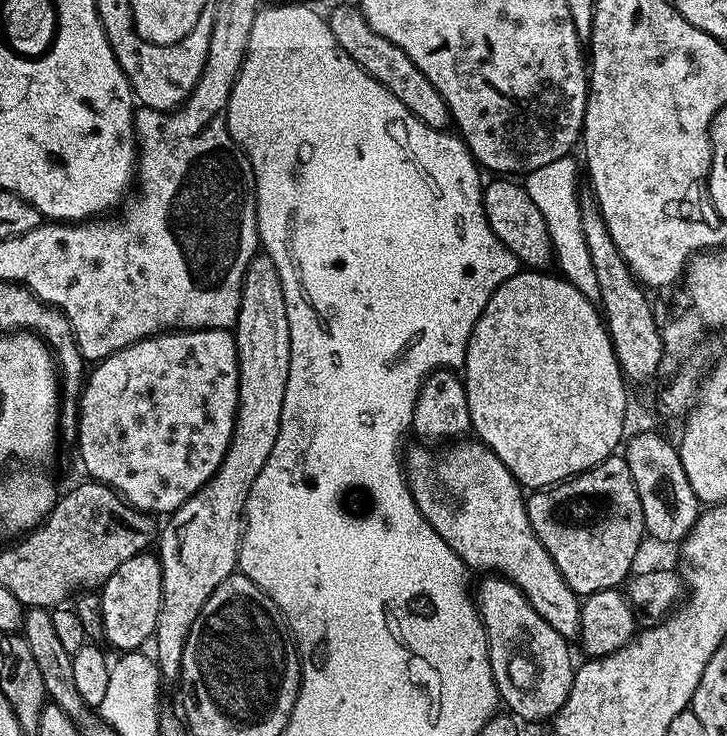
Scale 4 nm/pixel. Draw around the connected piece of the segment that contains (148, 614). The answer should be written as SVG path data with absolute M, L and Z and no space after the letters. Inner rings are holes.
M148 550L139 552L134 558L126 558L126 562L122 562L122 566L118 566L114 574L110 574L98 595L102 606L104 640L120 652L141 649L146 640L153 639L162 602L162 570L159 559Z

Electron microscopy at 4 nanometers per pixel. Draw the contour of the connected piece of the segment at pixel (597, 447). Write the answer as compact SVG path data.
M521 270L494 290L490 302L486 302L486 310L474 326L462 365L462 379L468 395L470 418L472 419L471 431L480 435L477 437L503 462L513 478L528 490L543 490L553 487L582 472L587 472L590 468L595 468L605 458L613 455L625 439L622 422L626 400L630 395L629 389L624 389L626 377L620 371L620 364L616 360L612 343L608 337L608 329L597 305L591 304L571 285L570 281L556 274L547 276L548 274L544 270Z

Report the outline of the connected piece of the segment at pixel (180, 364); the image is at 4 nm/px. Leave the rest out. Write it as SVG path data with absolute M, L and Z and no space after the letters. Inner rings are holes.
M202 328L199 330L181 330L169 332L159 336L152 336L149 340L139 340L136 344L126 346L105 360L99 361L96 368L87 373L86 383L83 385L79 398L78 439L80 438L80 460L84 463L87 474L93 481L107 484L120 493L133 508L140 509L145 514L171 514L182 507L198 491L203 484L218 470L222 458L228 449L232 431L236 425L236 403L238 402L238 386L240 375L236 365L236 337L231 331L223 328Z

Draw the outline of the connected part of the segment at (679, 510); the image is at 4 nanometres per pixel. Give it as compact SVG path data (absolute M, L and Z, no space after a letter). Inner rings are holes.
M653 430L628 438L623 445L622 455L630 466L630 474L642 502L645 533L660 542L680 544L696 525L702 505L694 494L694 486L690 486L690 478L686 478L677 445L673 441L671 444L663 440L658 433Z

